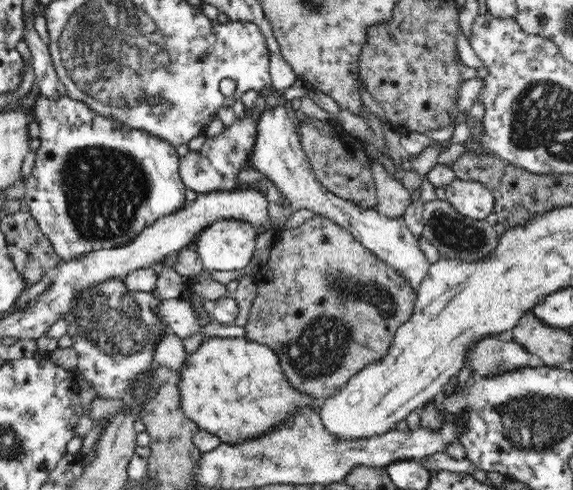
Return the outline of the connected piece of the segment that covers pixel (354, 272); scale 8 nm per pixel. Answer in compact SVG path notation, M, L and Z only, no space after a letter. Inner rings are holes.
M316 215L311 219L305 220L297 228L291 228L282 232L276 241L272 250L270 250L270 258L266 268L270 272L266 272L262 276L262 280L258 282L258 295L252 304L250 310L250 318L246 322L244 331L245 338L252 342L268 346L280 361L280 368L292 388L309 394L316 400L323 401L332 395L338 394L339 390L352 378L360 369L368 366L368 364L378 364L382 362L382 358L388 354L393 336L402 324L406 324L414 313L414 305L417 300L417 293L414 288L406 281L406 279L391 266L388 266L383 260L380 260L371 250L368 250L362 243L358 242L345 228L342 228L337 222L328 221L322 215Z

